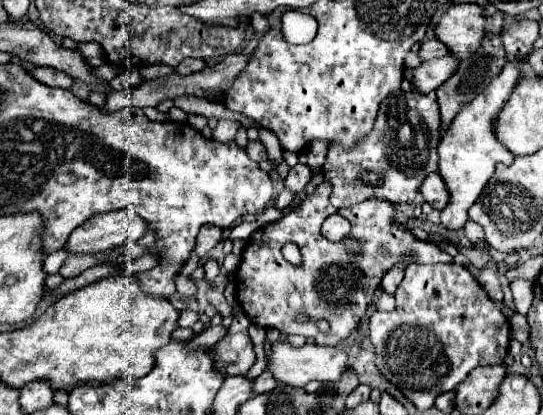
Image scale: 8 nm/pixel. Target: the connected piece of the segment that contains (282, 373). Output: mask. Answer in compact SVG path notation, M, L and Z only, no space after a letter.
M279 338L273 342L271 350L265 352L265 360L267 366L265 370L269 370L273 374L273 378L281 384L287 386L297 386L303 388L309 380L337 380L337 376L341 376L341 372L347 370L347 354L339 348L327 348L327 346L319 346L319 344L303 344L299 348L293 348L289 340Z

